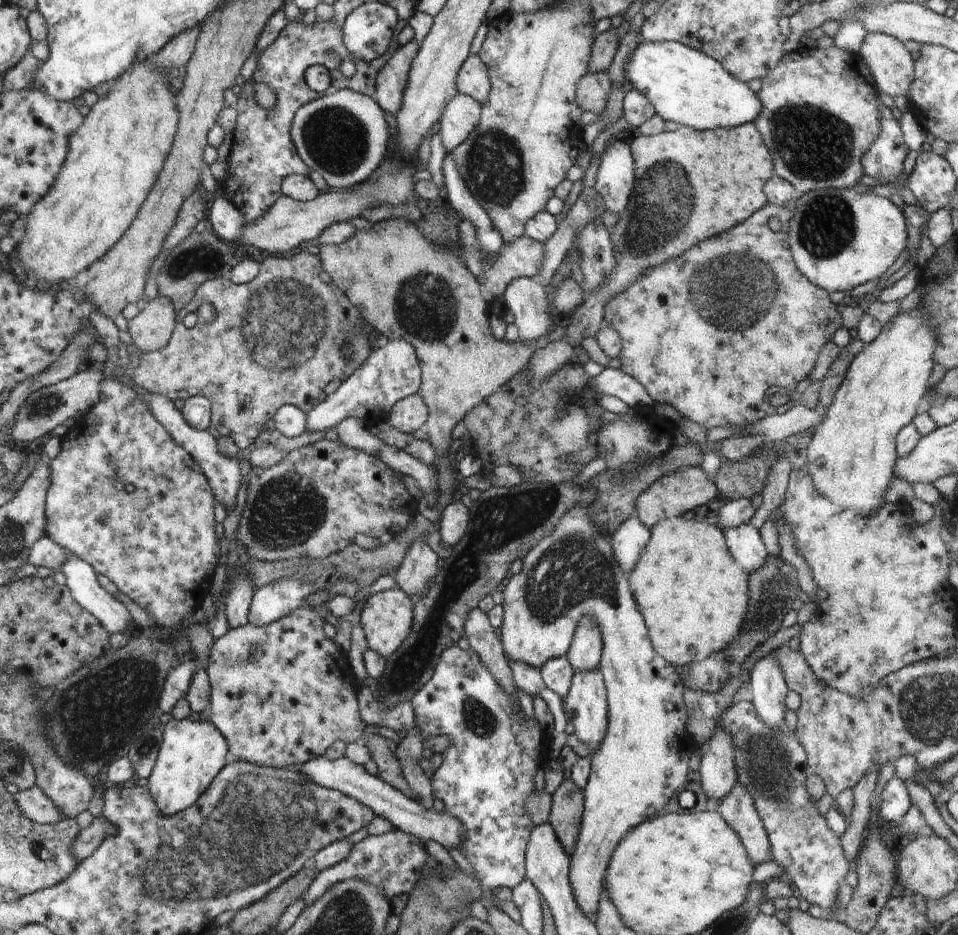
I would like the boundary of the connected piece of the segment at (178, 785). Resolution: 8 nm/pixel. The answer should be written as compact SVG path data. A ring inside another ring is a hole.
M171 719L164 726L163 741L154 768L145 782L161 812L166 816L175 815L194 804L224 770L228 751L226 736L208 719Z

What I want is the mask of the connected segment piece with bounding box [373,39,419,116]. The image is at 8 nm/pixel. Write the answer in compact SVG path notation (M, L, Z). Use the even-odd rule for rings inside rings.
M411 39L399 46L389 58L389 62L378 71L376 94L373 99L385 113L392 113L395 116L401 109L403 90L406 88L409 70L418 51L418 43Z

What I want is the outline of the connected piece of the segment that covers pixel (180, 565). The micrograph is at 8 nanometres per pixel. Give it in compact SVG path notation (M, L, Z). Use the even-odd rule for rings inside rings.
M85 301L88 311L90 311L90 322L99 336L104 338L104 345L108 348L108 359L105 363L104 372L107 374L101 383L100 400L90 410L78 420L75 425L68 430L61 430L61 451L49 464L49 485L45 496L45 534L56 544L62 545L69 552L92 565L98 575L107 576L116 586L117 590L129 596L138 606L144 607L155 618L155 622L160 627L178 627L182 620L186 618L194 609L202 608L206 604L206 596L214 592L215 569L223 562L222 558L222 537L218 536L216 526L218 522L218 497L215 495L213 486L209 478L205 476L197 461L182 445L170 436L169 431L160 421L149 411L144 404L142 396L134 389L124 385L119 379L114 379L111 374L120 365L119 356L121 354L121 341L119 329L113 323L113 318L105 315L92 302Z

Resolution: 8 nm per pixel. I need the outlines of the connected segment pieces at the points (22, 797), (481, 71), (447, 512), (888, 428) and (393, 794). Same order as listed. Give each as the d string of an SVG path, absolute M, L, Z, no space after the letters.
M38 785L17 792L16 799L21 811L38 824L56 824L62 819L57 805L42 792L41 788L38 788Z
M469 55L457 76L457 91L471 96L480 104L486 102L490 94L491 80L486 65L478 55Z
M462 501L450 502L444 508L439 518L441 537L449 548L460 542L466 532L469 519L469 508Z
M918 302L917 305L912 307L909 311L901 312L895 314L889 323L886 323L878 338L864 346L864 348L854 357L854 360L850 363L848 367L846 376L840 385L840 388L835 392L832 404L827 408L826 418L818 427L816 426L811 434L811 439L809 445L807 446L807 464L806 467L809 470L813 485L817 488L819 494L828 494L828 498L832 500L834 506L840 506L848 512L852 512L856 516L856 520L860 516L866 516L870 512L874 512L880 504L884 503L883 497L885 496L886 489L888 488L891 480L894 478L894 469L896 461L898 460L898 455L895 449L895 442L897 434L904 428L904 426L909 425L911 420L916 416L916 413L920 411L922 407L922 400L928 390L930 390L928 384L928 378L932 372L932 368L936 363L934 360L934 351L937 347L937 332L934 325L931 323L931 317L933 316L933 310L929 309L924 303Z
M322 755L311 761L299 764L297 768L296 766L290 768L298 770L317 785L354 797L357 801L361 801L362 804L368 805L376 816L388 819L396 829L410 833L417 839L433 840L444 845L447 849L458 849L463 845L465 830L463 829L463 822L457 816L454 816L446 809L441 811L436 811L433 807L425 809L420 803L409 799L397 788L386 784L378 776L370 775L364 765L356 764L347 757L330 760Z

